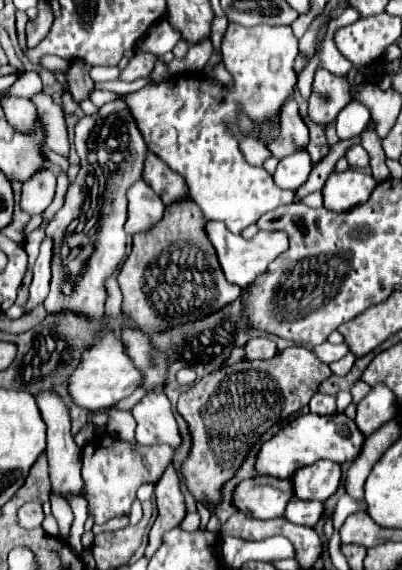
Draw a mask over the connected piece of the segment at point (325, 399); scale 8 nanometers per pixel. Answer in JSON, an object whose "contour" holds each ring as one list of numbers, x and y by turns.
{"contour":[[316,392,316,394,312,396,312,400,310,400,310,412,320,414,320,416,334,414,334,412,336,412,336,400,334,400,334,396]]}

